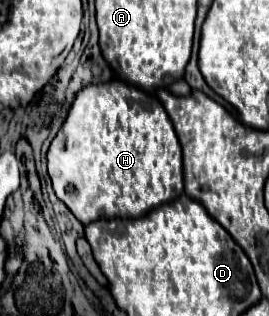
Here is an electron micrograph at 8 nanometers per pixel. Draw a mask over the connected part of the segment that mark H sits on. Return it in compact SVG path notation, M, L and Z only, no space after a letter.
M121 80L87 84L77 92L63 126L49 146L47 160L57 198L67 204L81 224L99 220L101 212L107 218L137 218L183 192L181 146L163 104L141 88Z

